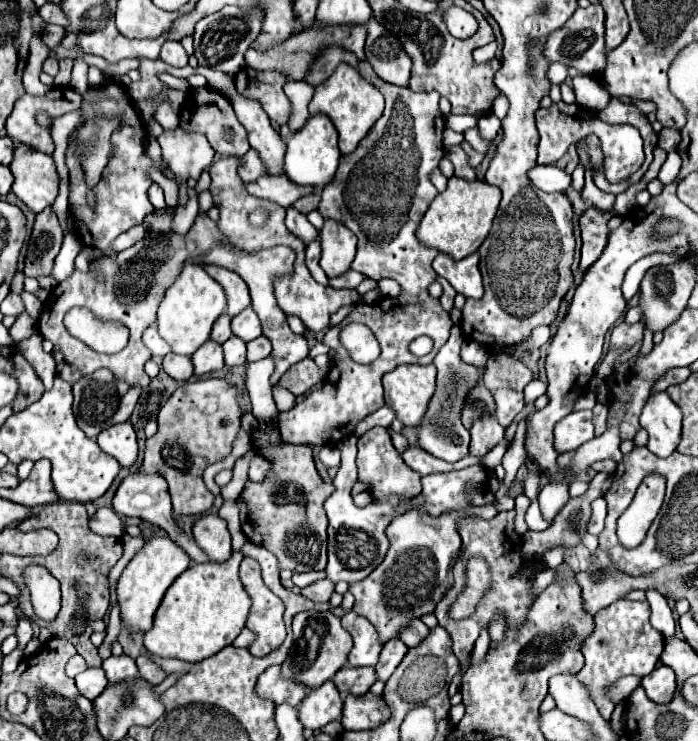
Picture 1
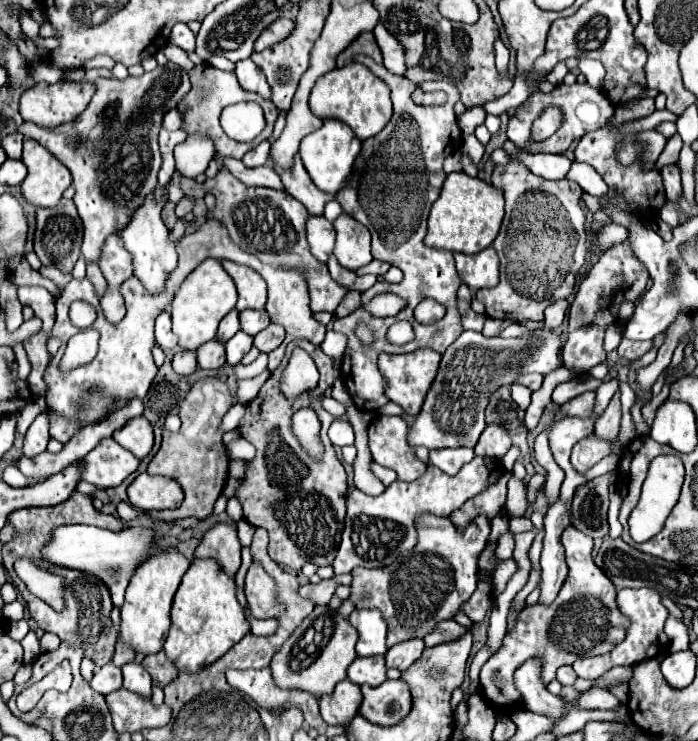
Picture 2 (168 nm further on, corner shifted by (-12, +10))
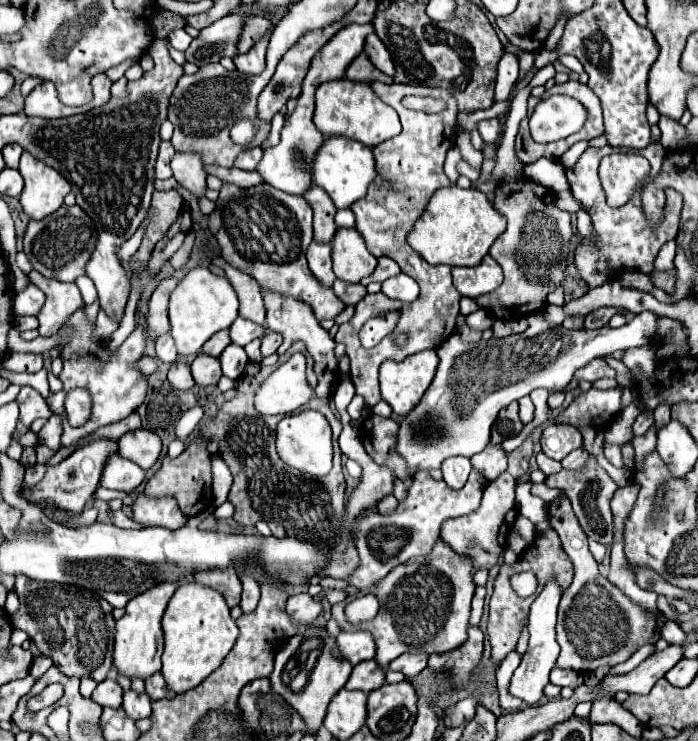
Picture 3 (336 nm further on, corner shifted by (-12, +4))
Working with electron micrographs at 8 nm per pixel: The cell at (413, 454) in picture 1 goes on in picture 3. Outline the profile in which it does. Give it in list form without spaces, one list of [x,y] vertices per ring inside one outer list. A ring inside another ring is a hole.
[[[448,458],[442,464],[442,474],[444,474],[444,482],[450,488],[462,488],[468,480],[468,474],[472,470],[472,464],[468,458]]]

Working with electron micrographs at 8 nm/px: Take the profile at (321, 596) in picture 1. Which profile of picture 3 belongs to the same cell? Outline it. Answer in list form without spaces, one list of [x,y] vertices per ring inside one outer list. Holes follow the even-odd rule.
[[[294,594],[286,602],[286,612],[296,624],[310,626],[322,612],[322,604],[314,602],[310,594]]]

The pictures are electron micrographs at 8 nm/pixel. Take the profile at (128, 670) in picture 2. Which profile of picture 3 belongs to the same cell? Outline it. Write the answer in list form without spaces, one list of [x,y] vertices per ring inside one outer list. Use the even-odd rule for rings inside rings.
[[[134,690],[126,692],[124,694],[124,702],[122,702],[122,708],[126,712],[126,716],[130,716],[132,720],[140,720],[140,718],[148,718],[150,716],[150,696],[144,692],[144,694],[138,694]]]

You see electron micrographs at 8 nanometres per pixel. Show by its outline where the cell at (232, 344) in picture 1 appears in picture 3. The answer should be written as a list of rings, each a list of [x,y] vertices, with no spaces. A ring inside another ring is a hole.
[[[230,344],[220,354],[220,364],[222,364],[222,374],[236,380],[236,378],[240,378],[240,374],[244,372],[244,366],[248,364],[248,356],[246,356],[244,348]]]

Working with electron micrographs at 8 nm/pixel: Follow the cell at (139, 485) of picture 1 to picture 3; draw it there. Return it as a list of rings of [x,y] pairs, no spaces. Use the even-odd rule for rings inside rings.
[[[140,494],[132,504],[134,520],[142,526],[166,526],[180,528],[188,522],[188,518],[180,512],[174,498],[148,498]]]

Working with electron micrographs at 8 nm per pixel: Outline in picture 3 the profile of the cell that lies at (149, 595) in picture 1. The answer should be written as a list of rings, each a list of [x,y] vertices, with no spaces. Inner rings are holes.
[[[162,582],[154,588],[138,594],[134,600],[126,604],[126,614],[116,622],[116,638],[114,638],[114,668],[118,674],[126,678],[142,678],[156,674],[160,670],[160,660],[156,654],[156,634],[162,632],[160,620],[166,610],[168,600],[176,592],[178,582]]]

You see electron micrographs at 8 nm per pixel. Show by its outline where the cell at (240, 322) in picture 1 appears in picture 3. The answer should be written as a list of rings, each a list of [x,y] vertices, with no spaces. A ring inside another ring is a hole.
[[[236,318],[230,326],[230,340],[236,346],[246,346],[248,342],[252,342],[254,338],[260,338],[264,332],[264,326],[258,326],[246,318]]]

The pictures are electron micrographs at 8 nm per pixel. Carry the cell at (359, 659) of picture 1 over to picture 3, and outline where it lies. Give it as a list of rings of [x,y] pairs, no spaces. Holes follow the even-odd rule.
[[[364,630],[340,632],[336,636],[336,644],[338,644],[338,650],[340,650],[342,658],[352,662],[354,666],[358,662],[374,658],[374,650],[376,648],[374,648],[374,640],[372,640],[370,632],[364,632]]]

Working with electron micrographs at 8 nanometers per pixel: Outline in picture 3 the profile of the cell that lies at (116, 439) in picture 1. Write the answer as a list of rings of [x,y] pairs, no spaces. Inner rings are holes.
[[[142,428],[136,432],[128,432],[118,440],[118,444],[120,444],[120,456],[136,462],[142,470],[150,470],[156,464],[162,450],[160,438],[150,430]]]

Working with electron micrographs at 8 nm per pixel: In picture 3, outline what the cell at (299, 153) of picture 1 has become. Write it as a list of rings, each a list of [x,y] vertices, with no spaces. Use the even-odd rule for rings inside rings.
[[[326,138],[318,150],[312,166],[312,180],[324,188],[336,208],[350,208],[356,200],[362,200],[368,192],[370,182],[376,178],[376,162],[372,148],[350,140],[350,138]]]

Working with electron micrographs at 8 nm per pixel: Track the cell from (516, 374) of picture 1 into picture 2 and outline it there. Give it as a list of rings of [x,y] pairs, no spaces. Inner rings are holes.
[[[520,374],[520,376],[516,378],[516,382],[528,386],[530,390],[538,390],[538,388],[542,386],[542,378],[544,378],[542,374]]]

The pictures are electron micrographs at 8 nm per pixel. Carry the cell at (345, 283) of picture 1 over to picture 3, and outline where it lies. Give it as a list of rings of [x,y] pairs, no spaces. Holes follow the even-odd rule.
[[[382,256],[382,258],[378,258],[378,266],[376,266],[374,274],[370,274],[368,278],[364,278],[360,284],[368,286],[370,282],[384,282],[384,280],[388,280],[392,276],[398,276],[398,274],[400,274],[400,266],[392,258]]]

